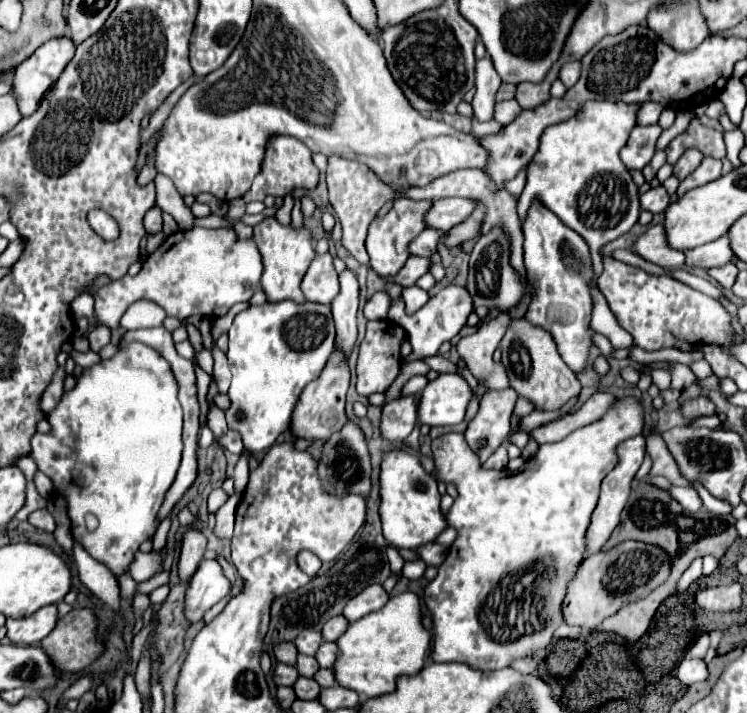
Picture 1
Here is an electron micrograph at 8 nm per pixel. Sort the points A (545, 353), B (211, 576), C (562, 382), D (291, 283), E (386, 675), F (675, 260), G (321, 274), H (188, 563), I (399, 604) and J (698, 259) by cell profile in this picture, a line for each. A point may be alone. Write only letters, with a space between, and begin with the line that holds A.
A C
B
D
E I
F
G
H
J

